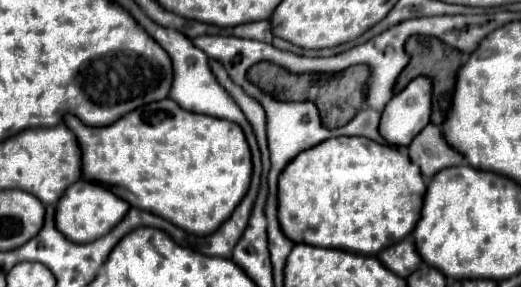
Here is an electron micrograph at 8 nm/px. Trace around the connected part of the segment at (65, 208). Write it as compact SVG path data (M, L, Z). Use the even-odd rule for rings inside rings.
M80 180L76 186L72 186L72 190L68 190L68 194L64 194L64 202L56 206L56 228L72 242L90 242L108 234L108 230L112 230L112 226L116 226L116 222L128 214L128 210L128 202L120 200L108 188L96 182Z

